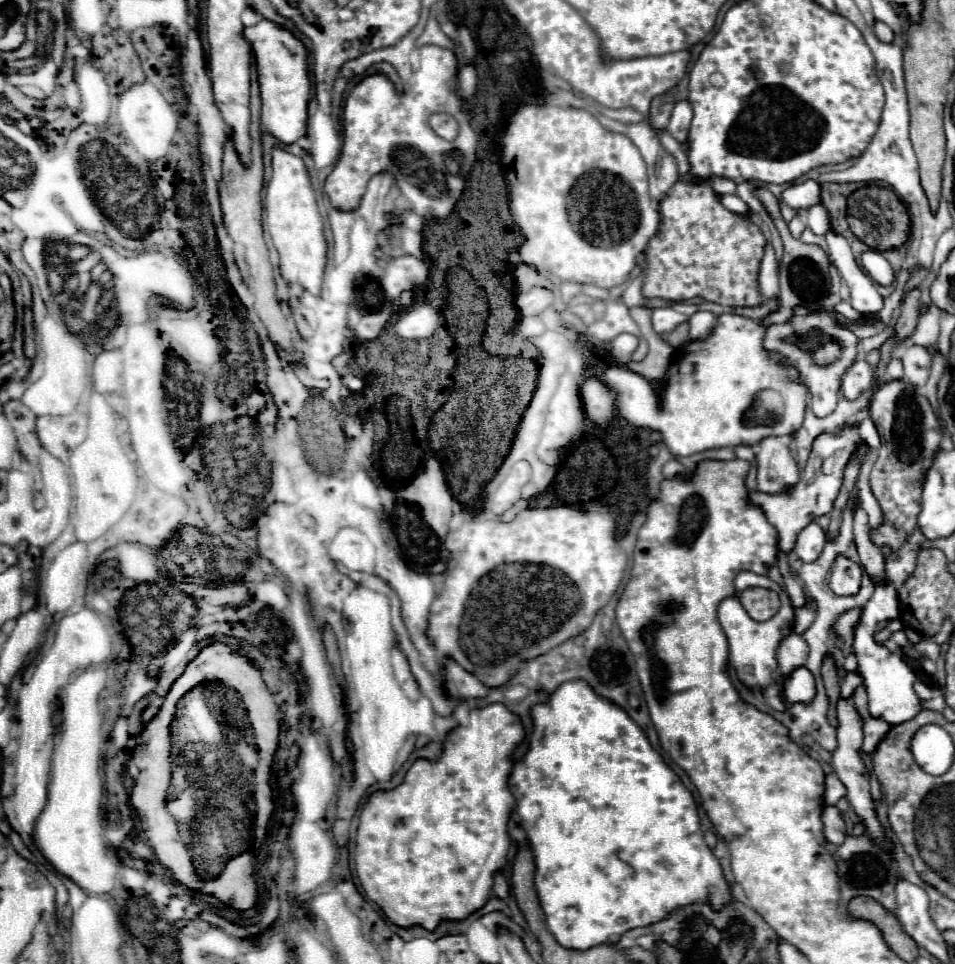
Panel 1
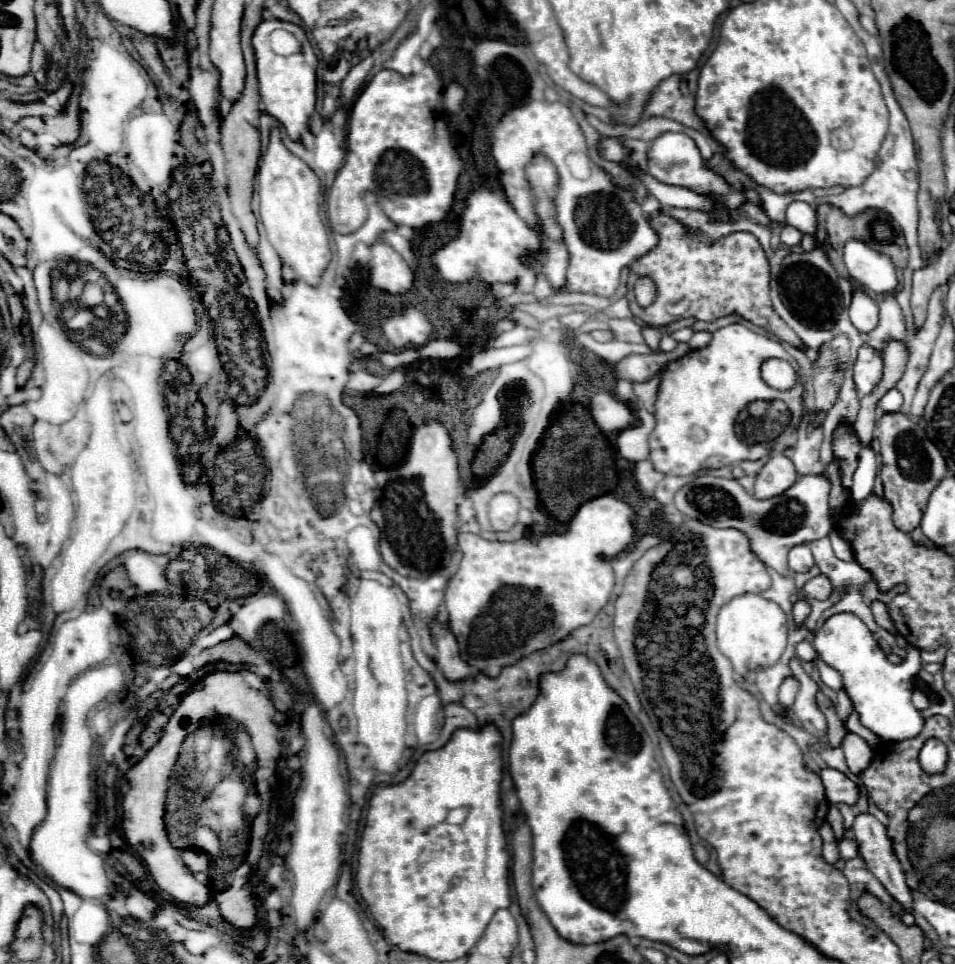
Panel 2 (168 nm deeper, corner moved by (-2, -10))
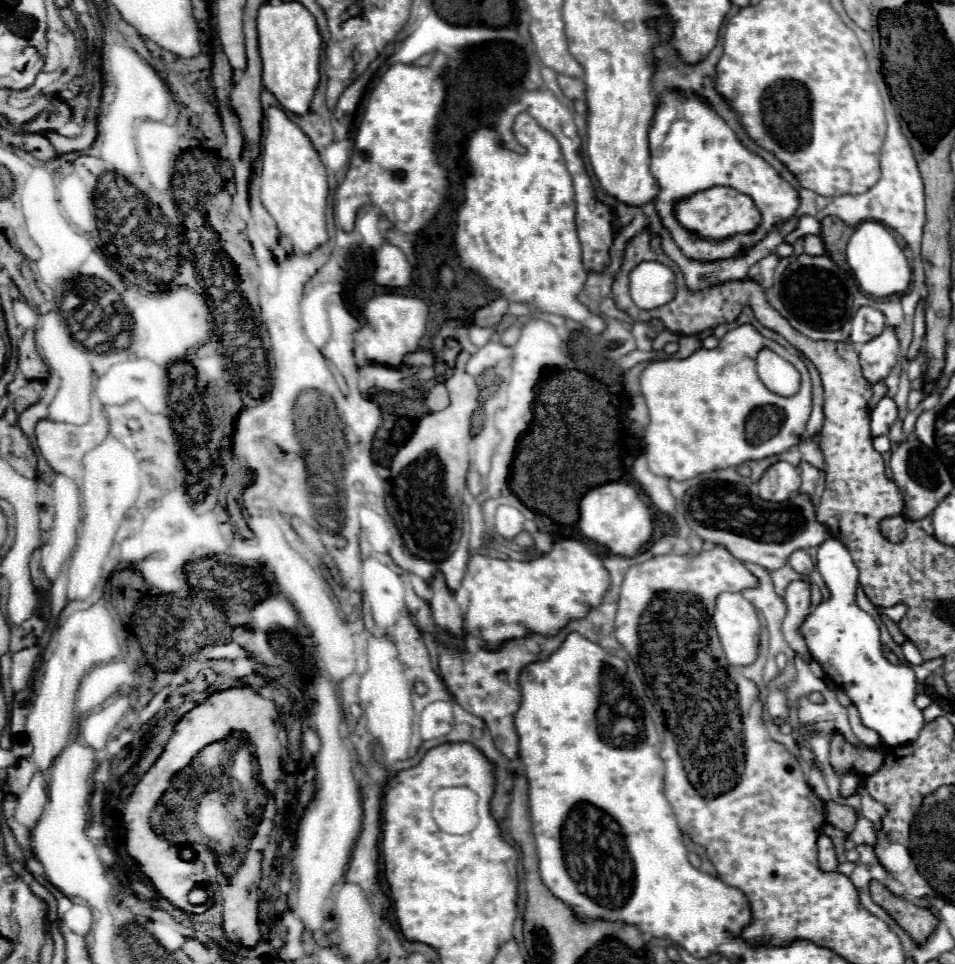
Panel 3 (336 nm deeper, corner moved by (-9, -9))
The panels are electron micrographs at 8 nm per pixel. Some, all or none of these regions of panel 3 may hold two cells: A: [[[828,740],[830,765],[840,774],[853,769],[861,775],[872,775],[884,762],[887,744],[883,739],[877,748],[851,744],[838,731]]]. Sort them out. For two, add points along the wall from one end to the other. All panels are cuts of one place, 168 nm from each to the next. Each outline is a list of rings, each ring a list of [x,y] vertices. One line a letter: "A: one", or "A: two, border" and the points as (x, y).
A: one

